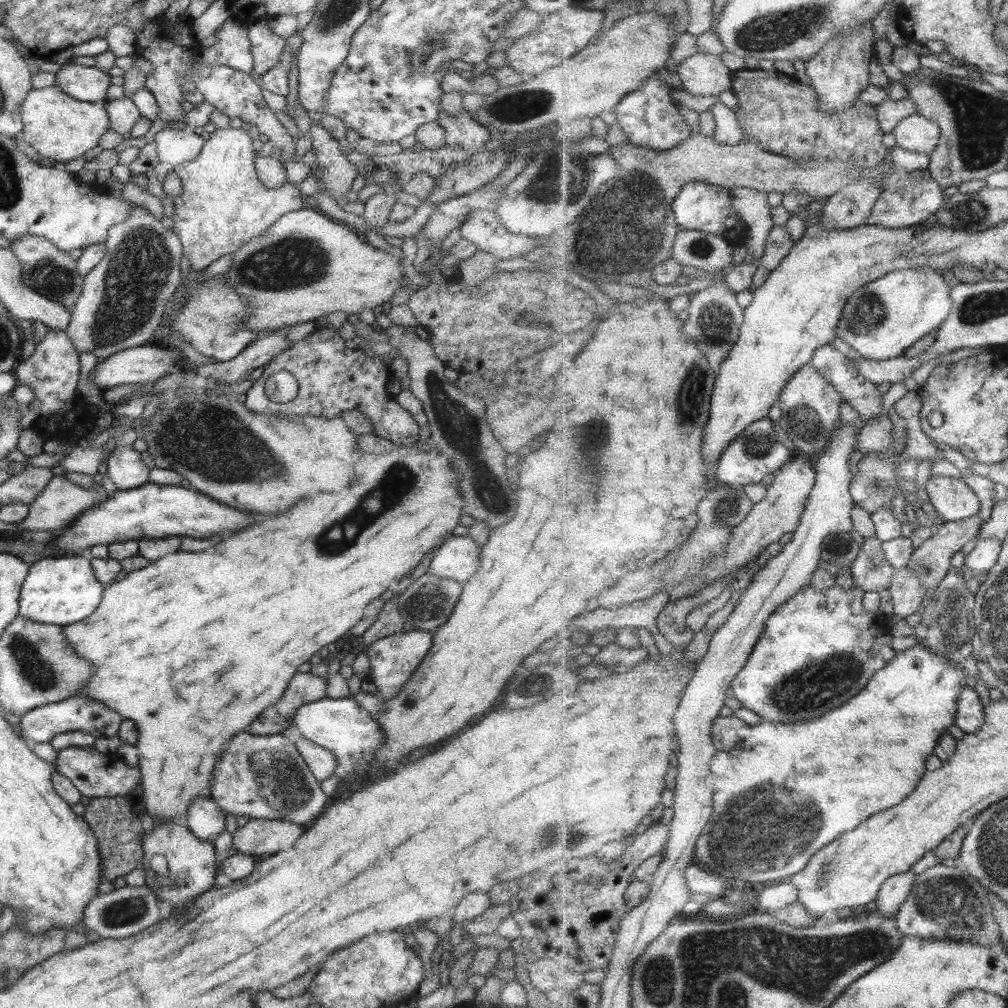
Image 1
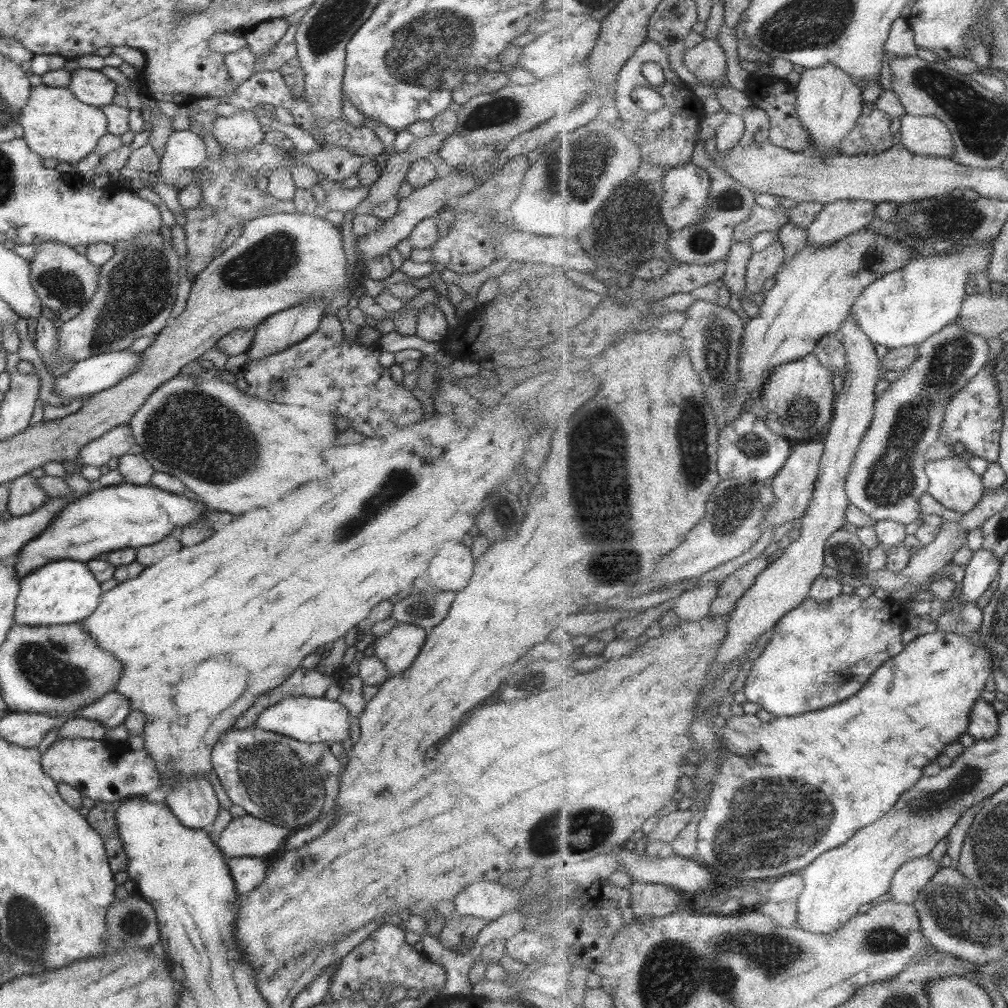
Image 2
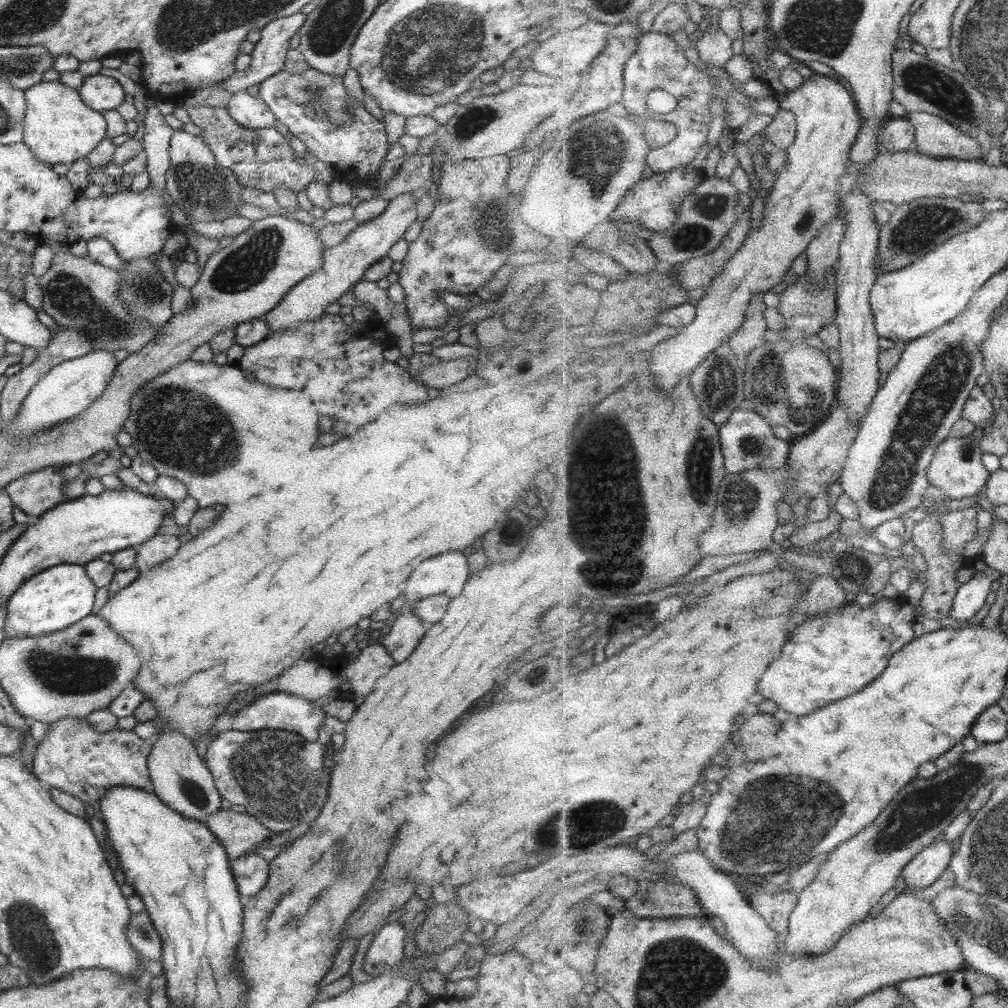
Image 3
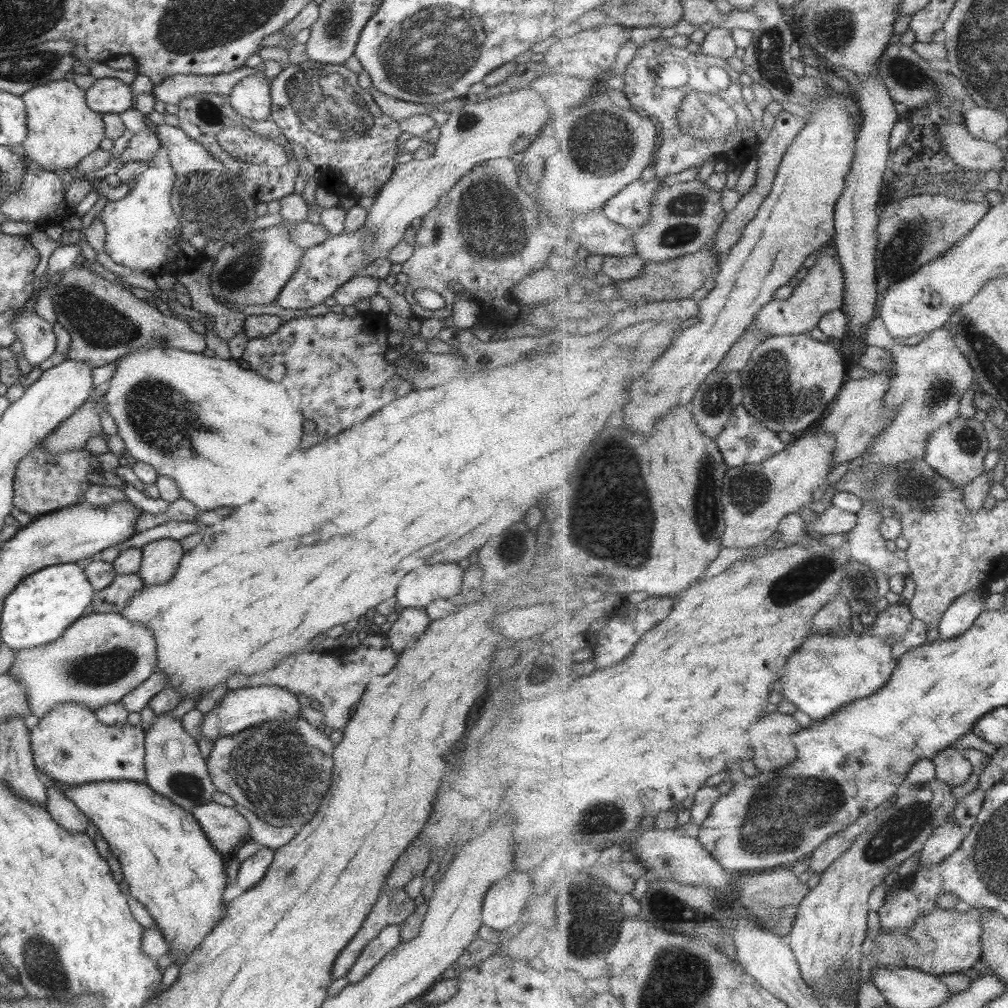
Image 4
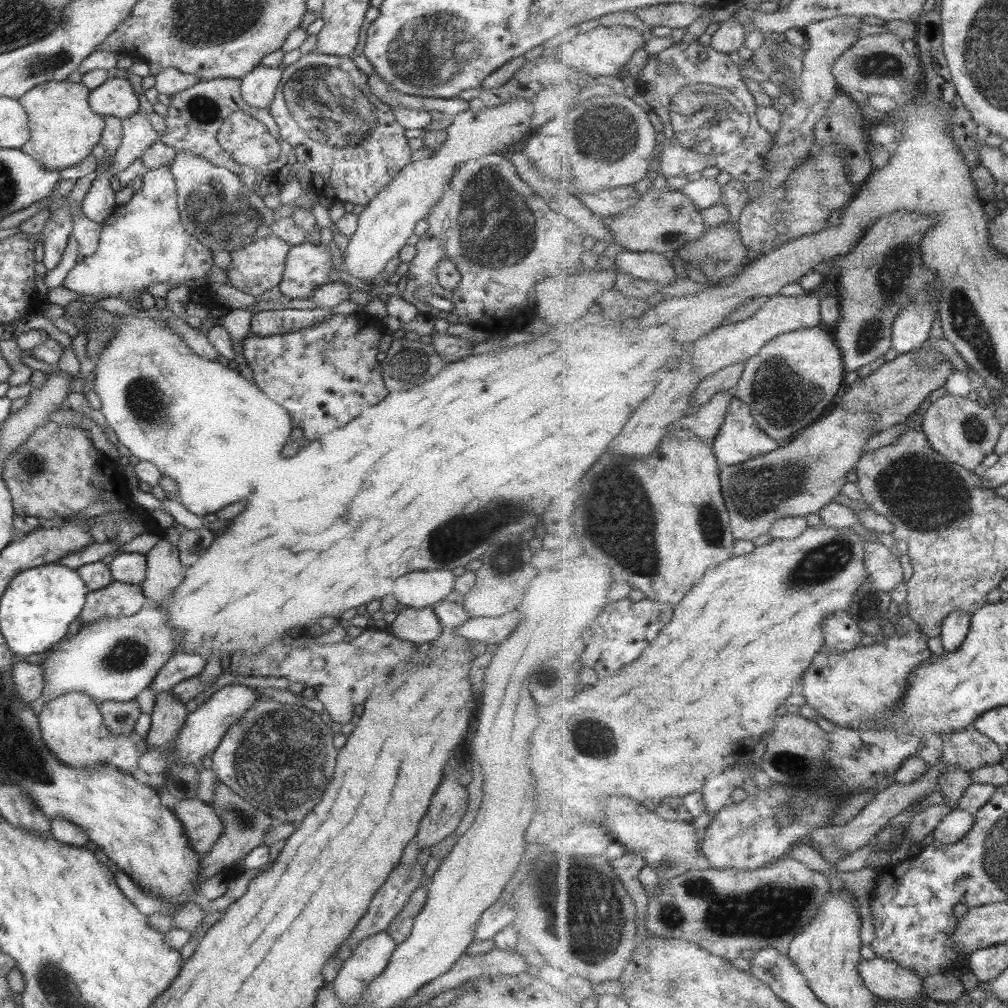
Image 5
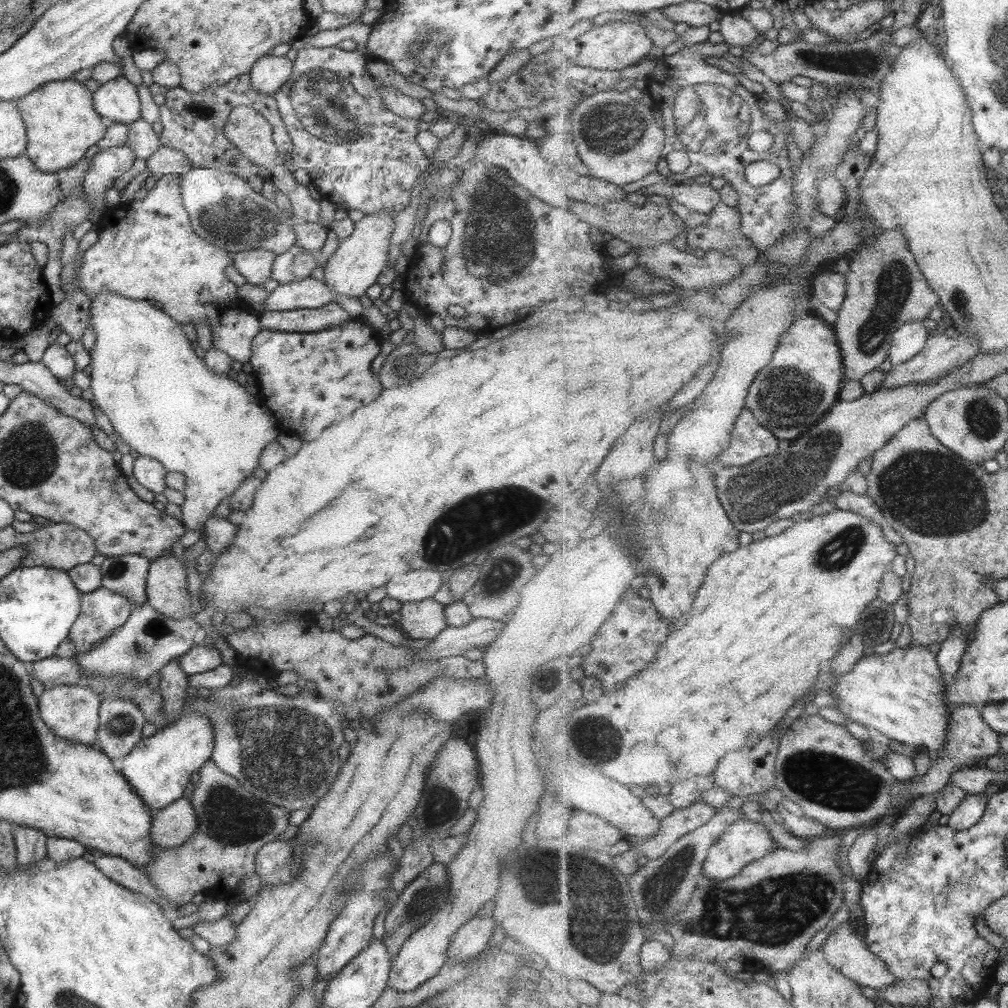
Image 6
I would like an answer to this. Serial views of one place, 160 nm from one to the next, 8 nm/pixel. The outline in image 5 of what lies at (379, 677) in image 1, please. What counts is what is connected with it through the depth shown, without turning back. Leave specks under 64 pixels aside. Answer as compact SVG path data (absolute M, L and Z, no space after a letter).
M409 606L401 609L396 616L388 618L391 635L422 647L431 642L442 631L431 606L415 610Z

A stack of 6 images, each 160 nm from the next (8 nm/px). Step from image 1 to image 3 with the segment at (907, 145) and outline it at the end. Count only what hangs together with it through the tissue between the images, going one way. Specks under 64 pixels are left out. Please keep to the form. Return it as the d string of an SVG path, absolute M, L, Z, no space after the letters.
M929 112L908 113L915 125L914 149L932 157L983 160L979 141L954 124Z

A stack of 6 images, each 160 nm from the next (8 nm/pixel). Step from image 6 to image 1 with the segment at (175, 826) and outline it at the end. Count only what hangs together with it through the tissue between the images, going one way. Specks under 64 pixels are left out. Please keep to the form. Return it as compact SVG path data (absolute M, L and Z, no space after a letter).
M248 820L243 827L233 834L232 847L247 856L275 854L293 847L303 828L283 820Z

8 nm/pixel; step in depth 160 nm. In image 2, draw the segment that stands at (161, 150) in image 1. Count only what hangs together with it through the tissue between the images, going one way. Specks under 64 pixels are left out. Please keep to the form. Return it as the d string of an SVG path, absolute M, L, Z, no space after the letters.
M189 129L171 131L163 145L163 152L159 159L157 171L161 177L158 178L157 182L168 184L177 190L187 185L200 186L198 174L204 169L200 164L204 162L206 157L205 145L203 144L202 137L199 137L199 135L189 131Z

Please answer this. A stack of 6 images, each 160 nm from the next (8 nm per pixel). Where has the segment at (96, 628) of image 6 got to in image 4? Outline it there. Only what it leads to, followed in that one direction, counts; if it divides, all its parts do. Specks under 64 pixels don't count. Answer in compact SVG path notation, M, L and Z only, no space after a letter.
M137 573L115 575L115 578L92 596L93 613L119 613L126 602L137 591L144 588L143 581Z

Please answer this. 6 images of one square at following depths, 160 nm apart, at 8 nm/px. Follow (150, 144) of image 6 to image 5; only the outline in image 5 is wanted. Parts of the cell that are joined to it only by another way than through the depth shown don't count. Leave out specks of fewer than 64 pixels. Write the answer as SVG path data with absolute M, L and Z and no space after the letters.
M139 111L133 116L122 119L122 139L113 150L112 165L108 174L115 175L125 170L159 134L153 130L146 113Z

